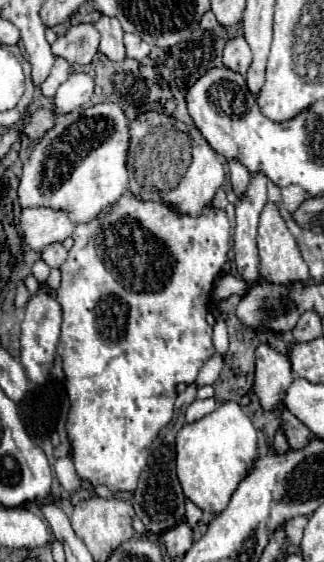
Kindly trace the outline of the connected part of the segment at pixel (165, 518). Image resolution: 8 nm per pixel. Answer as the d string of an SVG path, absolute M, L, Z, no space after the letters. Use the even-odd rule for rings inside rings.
M190 384L182 394L178 394L176 404L174 404L174 416L172 420L162 428L160 436L156 438L156 442L152 444L152 452L148 458L148 464L138 480L138 488L134 490L134 510L136 516L144 522L144 526L152 532L152 534L162 534L170 528L174 528L176 524L184 522L184 494L180 488L180 482L176 478L176 448L174 448L174 438L176 432L184 426L184 412L188 408L188 404L192 404L196 400L196 384Z

